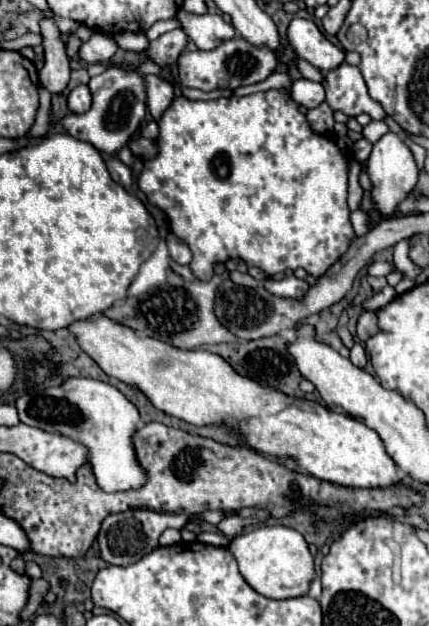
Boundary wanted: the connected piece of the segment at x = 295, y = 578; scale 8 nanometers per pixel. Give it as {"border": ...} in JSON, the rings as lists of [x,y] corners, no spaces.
{"border":[[[262,526],[252,530],[250,534],[240,534],[232,538],[228,548],[238,560],[240,574],[258,594],[272,600],[298,598],[308,594],[310,582],[316,574],[316,566],[306,540],[296,530],[288,526]]]}

